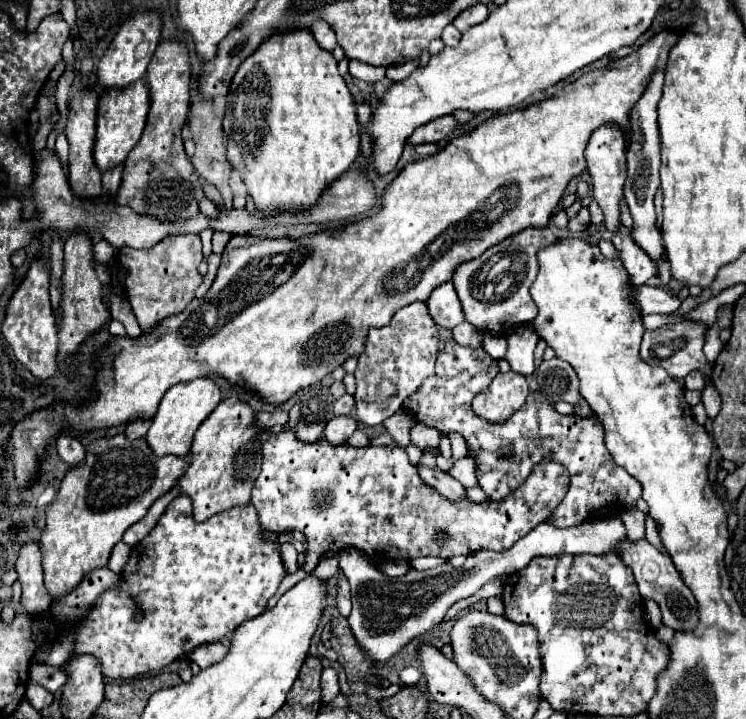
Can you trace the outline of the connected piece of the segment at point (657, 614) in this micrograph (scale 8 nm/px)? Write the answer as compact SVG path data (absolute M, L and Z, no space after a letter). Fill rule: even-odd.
M653 600L645 602L645 618L649 620L649 624L653 628L657 628L661 624L661 610L659 610L659 606Z

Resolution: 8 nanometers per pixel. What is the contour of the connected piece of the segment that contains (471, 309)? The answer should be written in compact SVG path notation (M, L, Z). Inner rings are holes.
M525 228L523 232L519 232L519 234L503 240L501 244L485 250L481 254L481 258L475 258L473 262L461 264L453 276L453 284L455 284L457 296L461 300L465 320L483 332L501 332L503 322L507 322L511 318L521 322L521 324L533 322L533 318L537 316L537 306L529 294L529 286L533 284L533 280L537 276L537 250L553 244L553 240L555 240L555 234L547 228Z

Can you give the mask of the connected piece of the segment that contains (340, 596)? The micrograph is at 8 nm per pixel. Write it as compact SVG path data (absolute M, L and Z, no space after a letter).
M345 576L339 580L339 590L337 590L337 610L341 616L349 616L351 612L351 596L349 596L349 582Z

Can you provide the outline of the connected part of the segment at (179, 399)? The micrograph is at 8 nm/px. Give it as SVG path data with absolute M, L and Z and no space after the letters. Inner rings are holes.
M207 376L189 380L189 382L179 382L169 392L165 392L165 398L161 400L159 410L153 416L151 428L145 436L145 440L151 446L153 454L155 456L173 454L173 456L179 456L179 458L187 456L189 450L191 450L195 430L215 410L215 406L219 402L221 402L221 390L219 390L217 382L213 378L207 378Z

